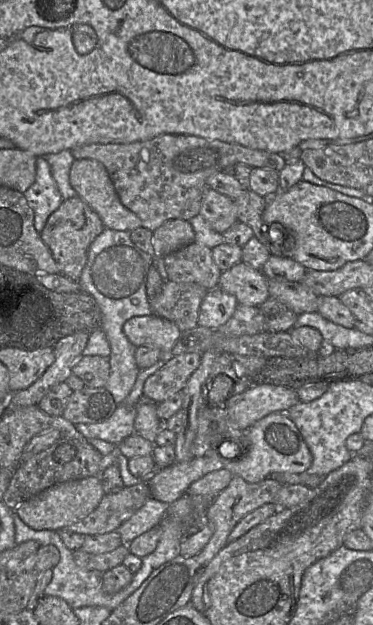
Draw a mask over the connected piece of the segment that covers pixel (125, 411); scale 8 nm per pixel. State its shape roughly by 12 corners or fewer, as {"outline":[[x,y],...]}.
{"outline":[[119,404],[103,422],[78,423],[86,439],[117,445],[135,433],[136,407]]}

